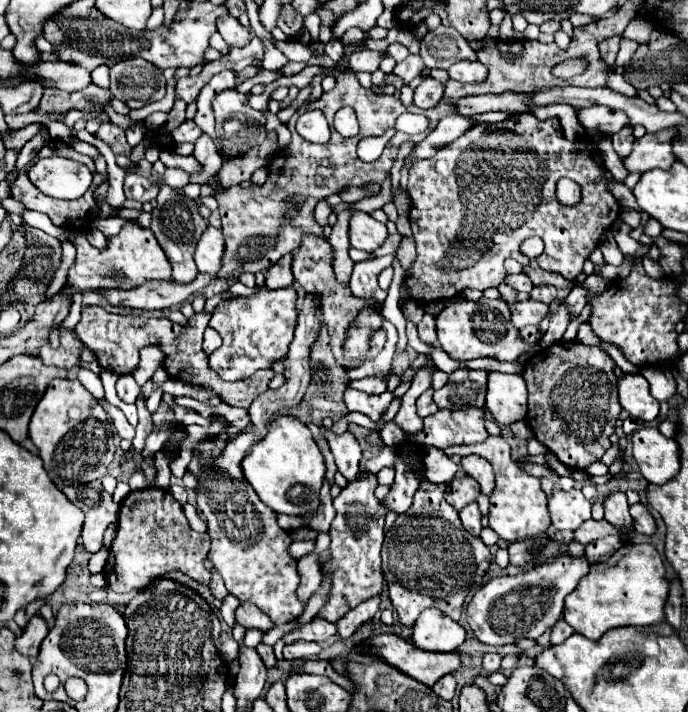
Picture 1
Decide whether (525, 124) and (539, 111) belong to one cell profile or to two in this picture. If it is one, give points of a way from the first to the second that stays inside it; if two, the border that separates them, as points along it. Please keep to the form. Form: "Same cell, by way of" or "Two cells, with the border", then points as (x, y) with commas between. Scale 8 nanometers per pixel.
Two cells, with the border (527, 111), (534, 114), (540, 121), (546, 121), (548, 117), (558, 117), (563, 129), (563, 137), (568, 141), (575, 142), (585, 137)

